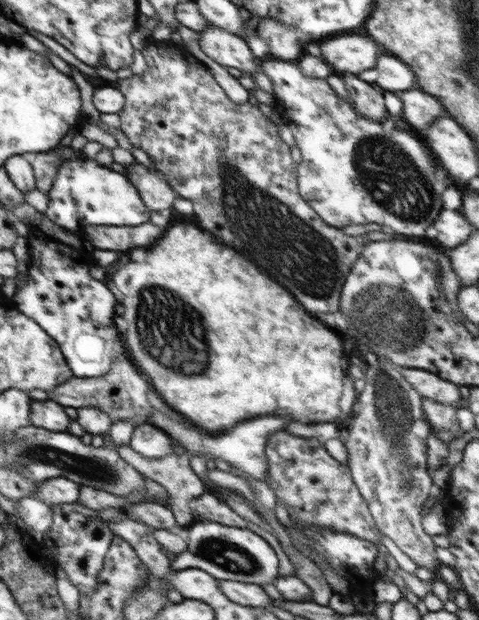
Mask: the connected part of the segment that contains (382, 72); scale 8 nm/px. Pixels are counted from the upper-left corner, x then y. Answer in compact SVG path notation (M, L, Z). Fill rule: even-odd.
M378 57L375 65L375 71L379 73L377 83L385 89L385 91L407 91L407 89L417 89L415 83L415 75L413 71L401 63L395 57Z

